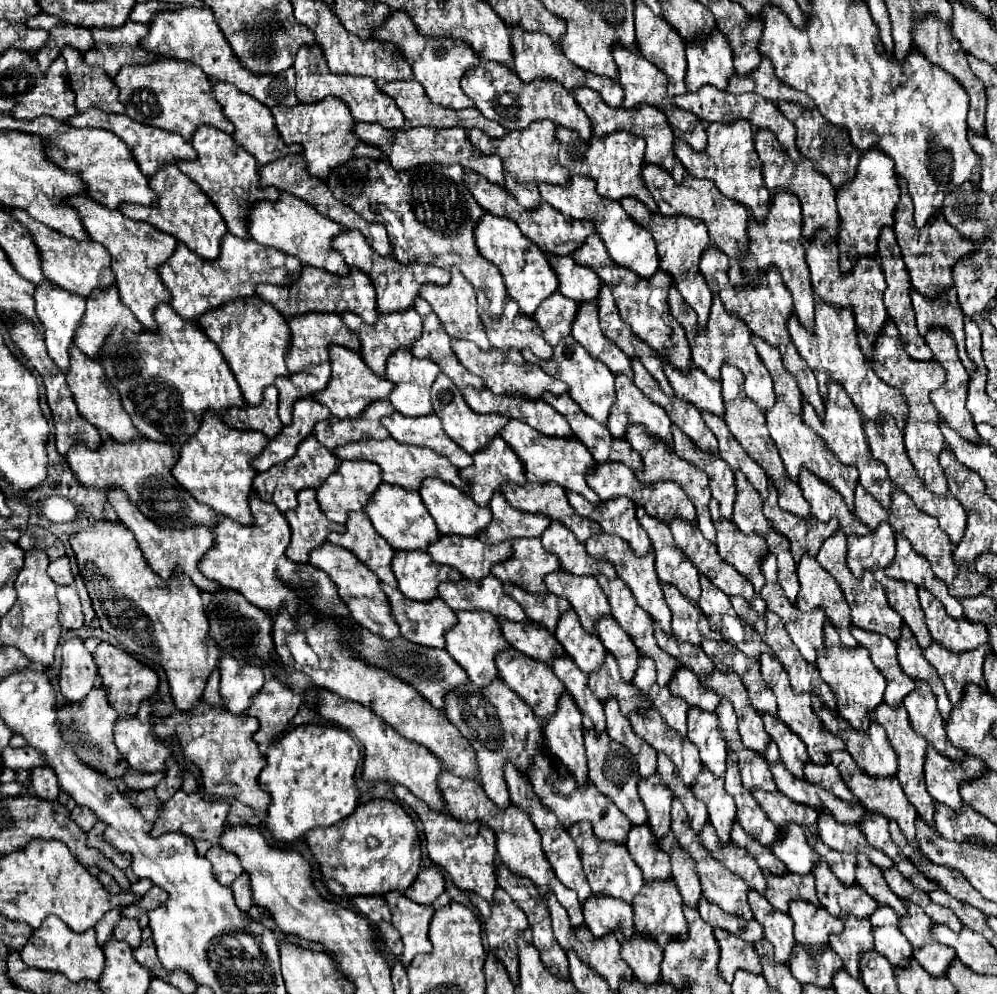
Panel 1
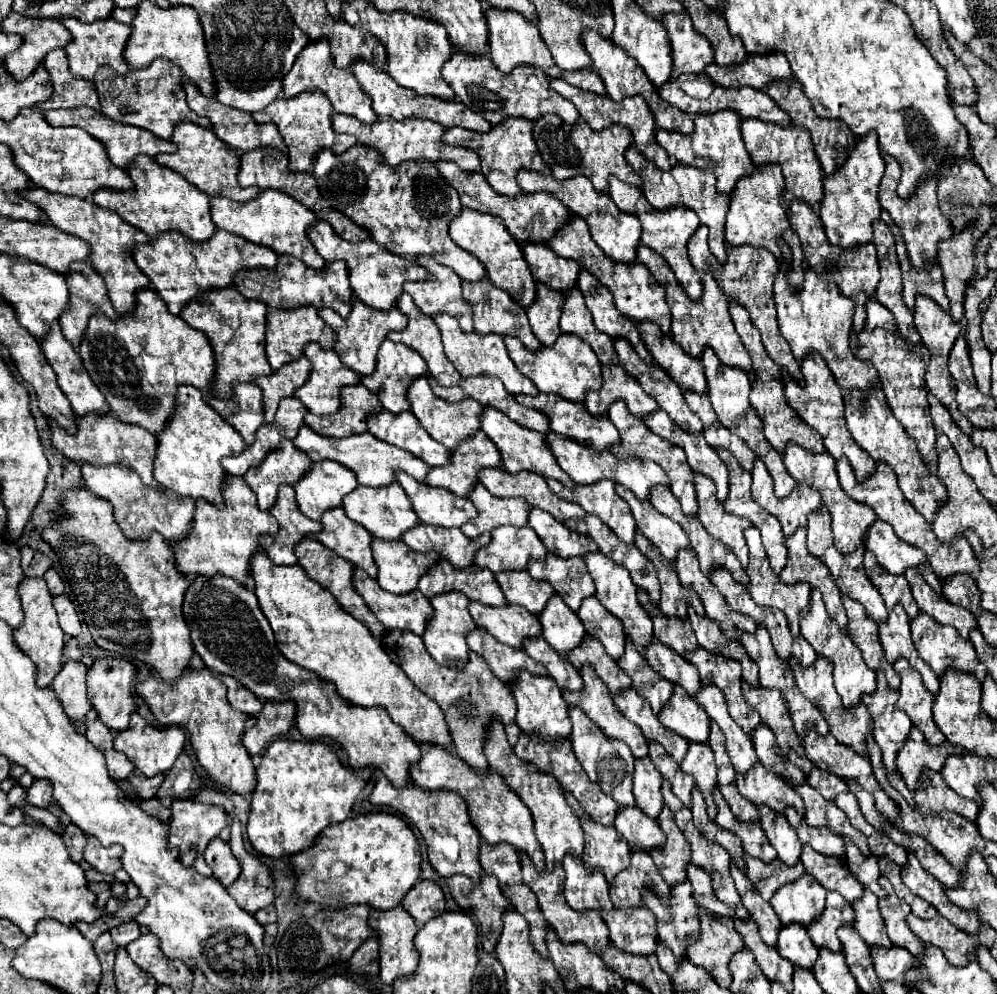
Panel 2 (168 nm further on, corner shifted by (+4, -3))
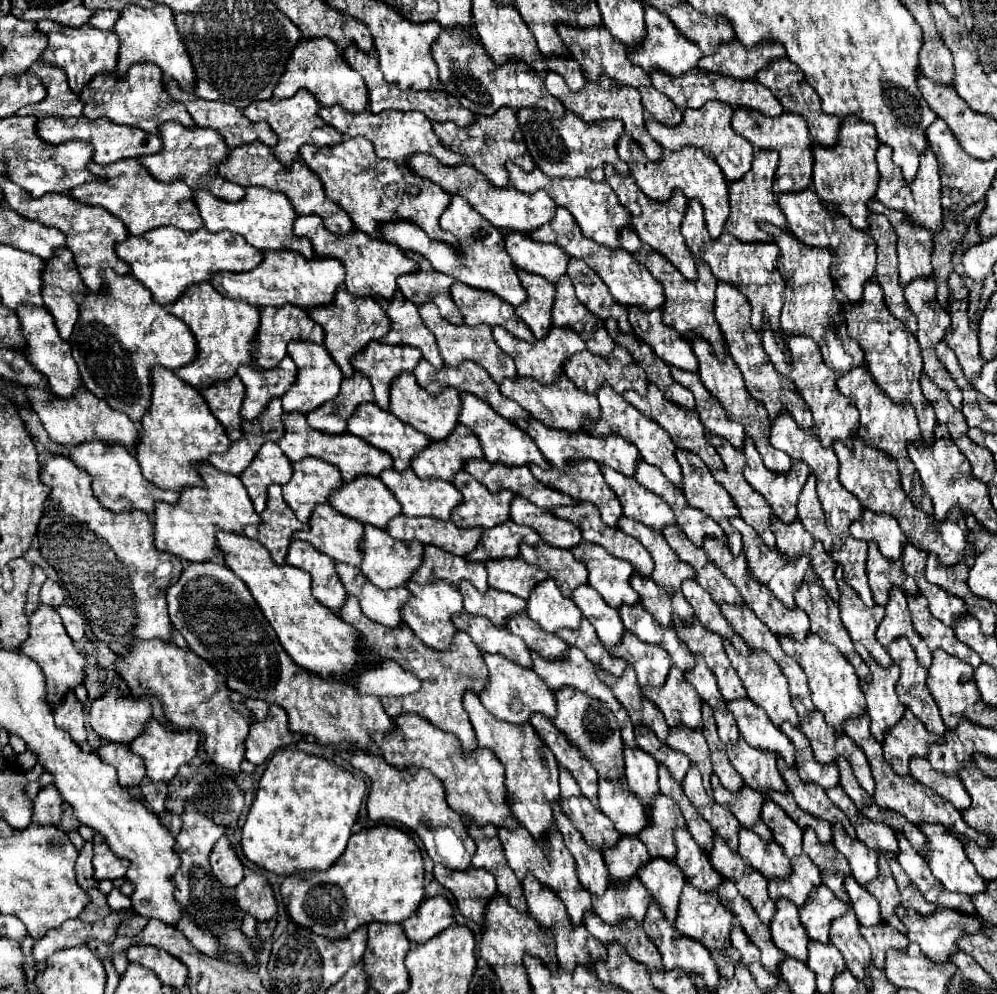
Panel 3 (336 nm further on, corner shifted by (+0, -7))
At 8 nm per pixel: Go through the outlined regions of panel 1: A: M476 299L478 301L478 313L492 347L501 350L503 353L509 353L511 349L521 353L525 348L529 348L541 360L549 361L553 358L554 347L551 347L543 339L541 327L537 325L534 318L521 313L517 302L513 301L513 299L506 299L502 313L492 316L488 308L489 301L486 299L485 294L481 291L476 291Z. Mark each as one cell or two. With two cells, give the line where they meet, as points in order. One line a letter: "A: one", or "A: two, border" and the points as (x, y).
A: one

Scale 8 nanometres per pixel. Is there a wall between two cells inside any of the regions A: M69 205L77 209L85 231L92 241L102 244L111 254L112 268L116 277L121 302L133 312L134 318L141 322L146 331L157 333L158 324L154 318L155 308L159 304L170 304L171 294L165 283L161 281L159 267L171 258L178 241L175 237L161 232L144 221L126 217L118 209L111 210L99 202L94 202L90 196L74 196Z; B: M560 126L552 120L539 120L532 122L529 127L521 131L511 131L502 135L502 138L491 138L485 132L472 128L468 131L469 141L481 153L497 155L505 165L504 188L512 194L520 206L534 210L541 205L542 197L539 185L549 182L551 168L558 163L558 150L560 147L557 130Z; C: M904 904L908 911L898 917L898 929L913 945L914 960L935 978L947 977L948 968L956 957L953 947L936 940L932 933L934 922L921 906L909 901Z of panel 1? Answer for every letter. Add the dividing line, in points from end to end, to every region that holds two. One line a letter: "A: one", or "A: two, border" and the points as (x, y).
A: one
B: one
C: one

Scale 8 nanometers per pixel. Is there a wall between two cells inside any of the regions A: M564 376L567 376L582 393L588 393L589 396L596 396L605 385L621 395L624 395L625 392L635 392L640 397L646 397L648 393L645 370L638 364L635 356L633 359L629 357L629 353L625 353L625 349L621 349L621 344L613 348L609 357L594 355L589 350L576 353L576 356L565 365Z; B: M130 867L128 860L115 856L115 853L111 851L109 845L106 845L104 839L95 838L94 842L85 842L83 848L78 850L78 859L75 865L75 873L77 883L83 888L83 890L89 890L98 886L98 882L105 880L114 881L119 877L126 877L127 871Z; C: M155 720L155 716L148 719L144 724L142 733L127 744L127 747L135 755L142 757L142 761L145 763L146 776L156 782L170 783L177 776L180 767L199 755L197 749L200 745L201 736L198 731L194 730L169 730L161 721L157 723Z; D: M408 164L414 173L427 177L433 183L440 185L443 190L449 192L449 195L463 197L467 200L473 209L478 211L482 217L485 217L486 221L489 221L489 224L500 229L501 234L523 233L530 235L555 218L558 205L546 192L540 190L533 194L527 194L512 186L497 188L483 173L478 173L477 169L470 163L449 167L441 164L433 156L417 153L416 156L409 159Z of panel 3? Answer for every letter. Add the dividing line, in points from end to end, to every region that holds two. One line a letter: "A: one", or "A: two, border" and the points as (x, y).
A: one
B: two, border (92, 843), (91, 866), (93, 876), (97, 882)
C: one
D: one

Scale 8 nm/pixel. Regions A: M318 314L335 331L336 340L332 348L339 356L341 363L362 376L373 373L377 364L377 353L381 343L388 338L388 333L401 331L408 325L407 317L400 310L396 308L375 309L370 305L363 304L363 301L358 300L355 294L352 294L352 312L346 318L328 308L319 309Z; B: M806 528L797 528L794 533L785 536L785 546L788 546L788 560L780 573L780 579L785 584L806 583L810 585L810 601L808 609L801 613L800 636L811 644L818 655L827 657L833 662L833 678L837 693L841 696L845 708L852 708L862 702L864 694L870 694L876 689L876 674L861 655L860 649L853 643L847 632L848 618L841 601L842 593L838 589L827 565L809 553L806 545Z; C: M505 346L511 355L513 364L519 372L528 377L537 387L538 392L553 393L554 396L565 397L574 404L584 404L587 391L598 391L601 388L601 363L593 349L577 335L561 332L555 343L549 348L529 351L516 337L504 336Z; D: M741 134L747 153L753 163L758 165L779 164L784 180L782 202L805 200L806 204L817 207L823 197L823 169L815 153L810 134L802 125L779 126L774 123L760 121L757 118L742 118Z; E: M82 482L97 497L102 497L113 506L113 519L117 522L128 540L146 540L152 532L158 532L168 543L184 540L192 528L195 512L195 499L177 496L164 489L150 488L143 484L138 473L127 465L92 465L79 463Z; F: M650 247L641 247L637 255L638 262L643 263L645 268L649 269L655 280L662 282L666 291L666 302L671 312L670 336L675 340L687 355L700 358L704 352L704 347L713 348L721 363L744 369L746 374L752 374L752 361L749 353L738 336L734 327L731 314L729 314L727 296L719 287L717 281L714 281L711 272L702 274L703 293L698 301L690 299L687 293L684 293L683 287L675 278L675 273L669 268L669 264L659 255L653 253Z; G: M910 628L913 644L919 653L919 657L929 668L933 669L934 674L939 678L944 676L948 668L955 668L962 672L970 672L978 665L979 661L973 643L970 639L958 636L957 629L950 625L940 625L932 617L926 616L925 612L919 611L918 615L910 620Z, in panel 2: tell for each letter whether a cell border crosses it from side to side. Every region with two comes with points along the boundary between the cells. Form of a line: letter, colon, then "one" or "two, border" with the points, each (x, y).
A: one
B: two, border (810, 588), (814, 587), (821, 594), (821, 600), (828, 615), (842, 631), (846, 632)
C: one
D: one
E: one
F: one
G: one

